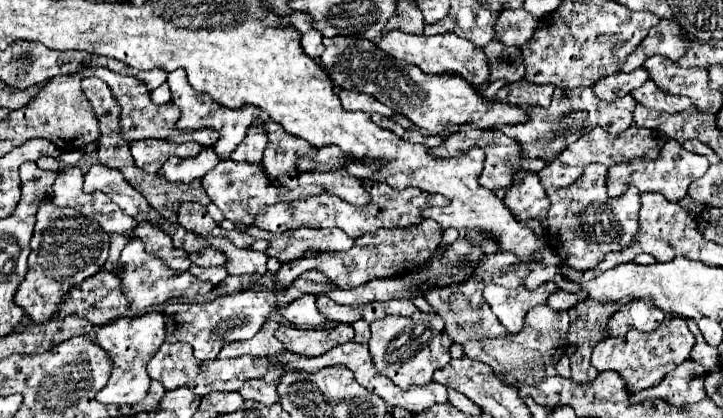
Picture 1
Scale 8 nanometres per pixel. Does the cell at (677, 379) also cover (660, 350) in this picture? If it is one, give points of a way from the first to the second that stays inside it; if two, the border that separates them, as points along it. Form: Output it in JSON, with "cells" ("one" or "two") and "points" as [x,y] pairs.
{"cells":"two","points":[[631,394],[637,394],[652,388],[652,386],[657,386],[668,372],[675,370],[682,362],[690,359]]}

